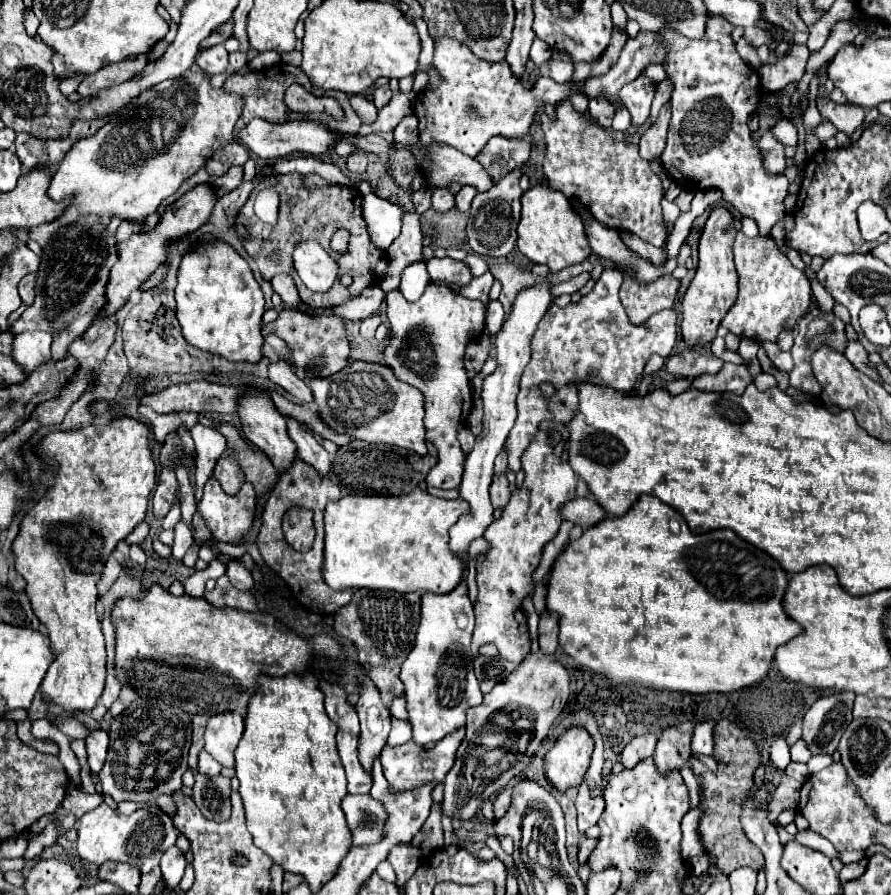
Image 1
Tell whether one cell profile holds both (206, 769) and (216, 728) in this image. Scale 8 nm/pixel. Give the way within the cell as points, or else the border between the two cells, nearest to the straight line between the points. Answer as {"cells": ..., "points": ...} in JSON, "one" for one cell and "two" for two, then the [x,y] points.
{"cells":"two","points":[[204,750],[207,751],[207,753],[209,753],[209,755],[211,755],[213,759],[216,759],[223,767]]}

